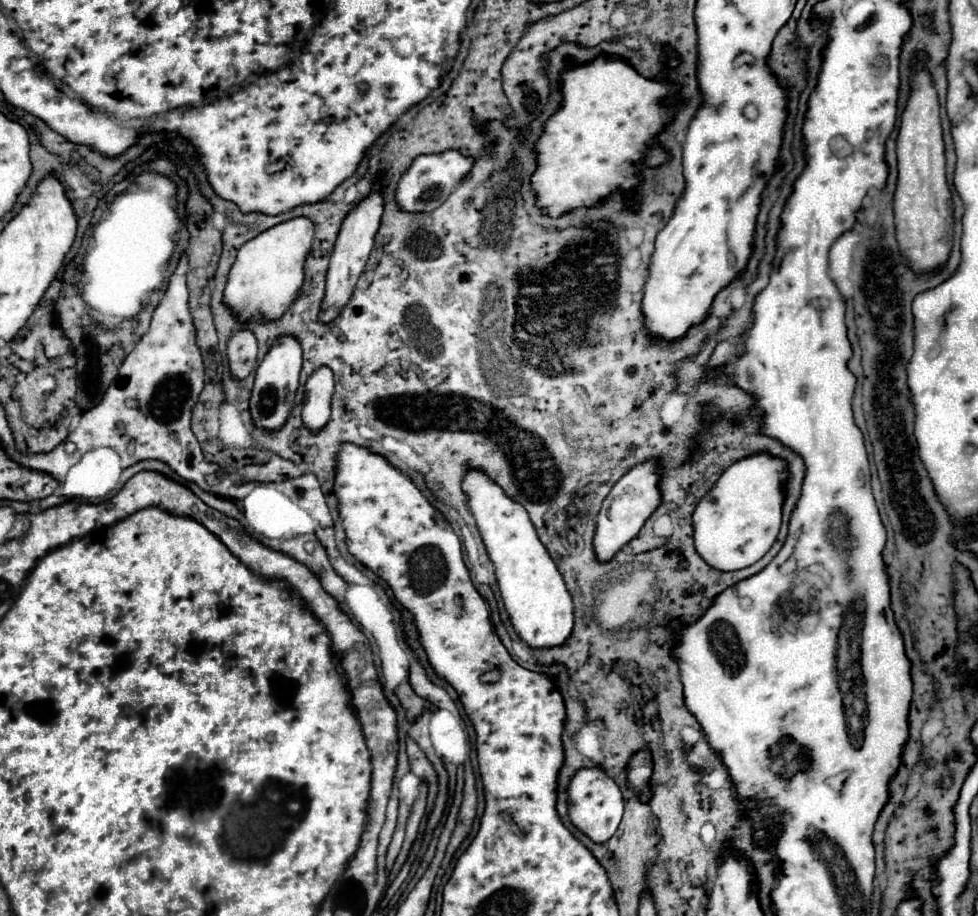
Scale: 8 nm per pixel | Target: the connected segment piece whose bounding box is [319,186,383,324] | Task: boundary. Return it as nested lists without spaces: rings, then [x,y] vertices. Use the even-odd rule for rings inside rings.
[[[375,186],[375,190],[361,200],[347,216],[347,220],[343,222],[343,228],[339,230],[337,242],[335,242],[335,250],[331,254],[331,262],[329,262],[329,272],[327,272],[327,286],[325,286],[325,296],[321,302],[321,312],[319,312],[319,322],[329,324],[333,322],[339,312],[345,308],[345,304],[351,300],[353,288],[359,280],[359,276],[365,270],[365,264],[369,260],[369,254],[373,250],[373,238],[375,232],[379,230],[379,220],[383,214],[383,196],[379,196],[379,186]]]

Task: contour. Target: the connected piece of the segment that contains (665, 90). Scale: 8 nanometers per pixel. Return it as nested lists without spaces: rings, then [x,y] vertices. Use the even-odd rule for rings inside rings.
[[[599,56],[587,66],[565,70],[563,106],[547,120],[543,136],[537,142],[539,162],[537,172],[531,176],[531,186],[537,192],[537,204],[545,208],[549,216],[561,216],[567,210],[591,206],[617,188],[631,190],[633,186],[637,186],[635,174],[639,172],[639,158],[643,158],[645,166],[659,166],[667,160],[667,152],[655,146],[655,138],[663,130],[663,126],[673,120],[673,96],[677,90],[679,86],[675,84],[639,76],[629,64],[615,56]],[[665,98],[671,98],[669,106],[661,104]]]

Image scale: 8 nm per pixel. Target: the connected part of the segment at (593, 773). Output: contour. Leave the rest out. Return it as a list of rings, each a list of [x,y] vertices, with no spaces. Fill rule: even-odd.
[[[581,768],[573,774],[569,788],[567,788],[567,802],[569,802],[569,818],[573,826],[577,826],[583,834],[587,834],[593,842],[607,842],[623,816],[623,796],[619,786],[613,778],[609,778],[603,770],[597,768]]]

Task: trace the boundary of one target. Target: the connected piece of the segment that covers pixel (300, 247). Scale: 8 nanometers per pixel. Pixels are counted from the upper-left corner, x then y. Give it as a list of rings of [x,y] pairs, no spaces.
[[[293,218],[261,232],[241,246],[223,292],[223,304],[239,322],[273,322],[289,310],[289,306],[299,298],[305,282],[303,266],[311,250],[313,234],[315,226],[309,218]]]

